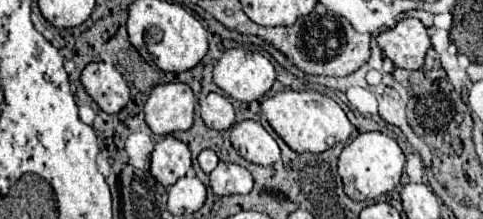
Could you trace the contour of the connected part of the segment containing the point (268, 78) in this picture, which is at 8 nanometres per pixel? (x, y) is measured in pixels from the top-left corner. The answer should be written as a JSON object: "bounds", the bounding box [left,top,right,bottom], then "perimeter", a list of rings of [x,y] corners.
{"bounds":[214,48,274,102],"perimeter":[[[232,48],[214,66],[214,84],[240,102],[258,100],[272,88],[274,80],[274,66],[258,52]]]}

